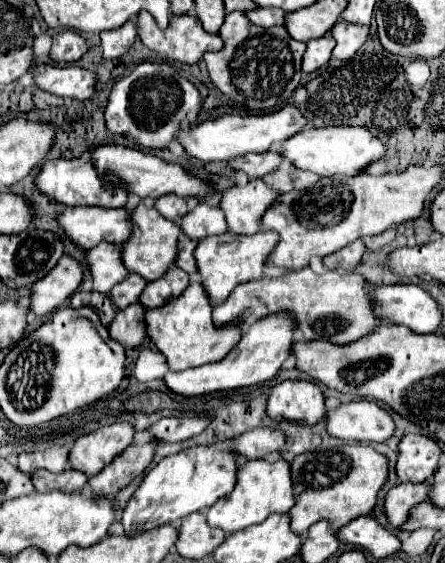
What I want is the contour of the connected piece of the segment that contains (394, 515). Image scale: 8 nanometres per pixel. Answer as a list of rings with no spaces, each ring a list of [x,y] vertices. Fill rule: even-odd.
[[[399,483],[387,491],[383,501],[383,513],[391,527],[401,527],[409,517],[409,509],[427,499],[429,499],[427,483]]]

